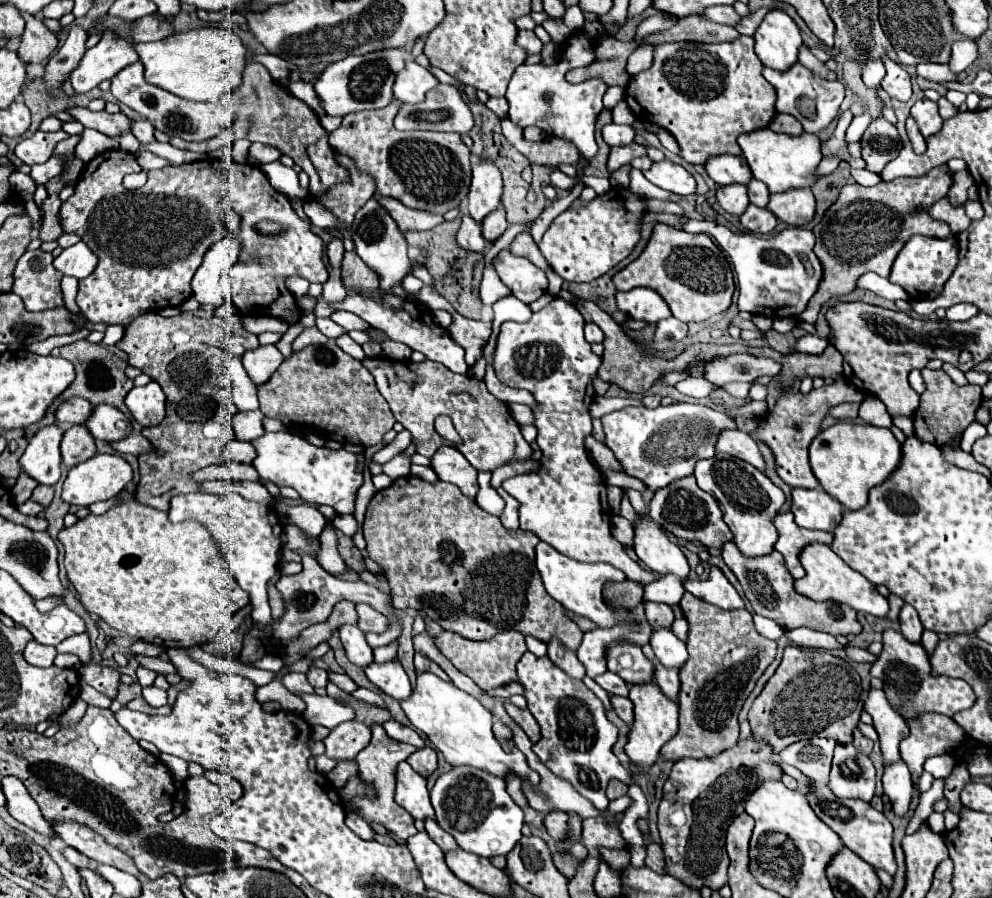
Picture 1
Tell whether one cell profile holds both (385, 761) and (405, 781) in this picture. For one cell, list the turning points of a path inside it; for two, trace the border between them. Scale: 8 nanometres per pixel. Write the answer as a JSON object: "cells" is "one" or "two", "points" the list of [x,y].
{"cells":"two","points":[[406,761],[402,761],[398,765],[397,773],[395,774],[395,800],[415,820]]}

